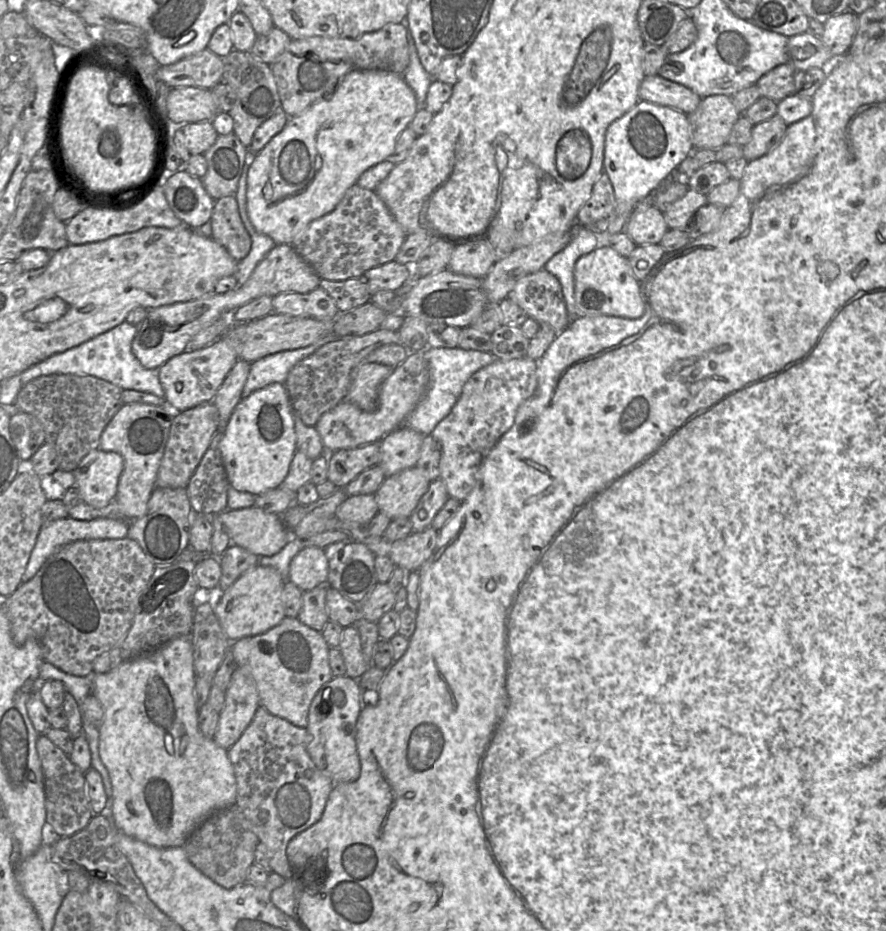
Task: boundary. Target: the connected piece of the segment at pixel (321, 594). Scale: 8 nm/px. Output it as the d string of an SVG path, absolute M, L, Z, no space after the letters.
M327 585L303 593L303 605L297 618L306 626L321 632L329 621L326 608Z

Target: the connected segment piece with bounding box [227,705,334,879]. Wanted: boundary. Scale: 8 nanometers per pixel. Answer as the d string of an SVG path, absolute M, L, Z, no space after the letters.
M259 706L251 723L241 737L227 751L233 765L236 783L236 804L242 810L259 842L267 850L267 858L272 872L278 873L284 879L301 878L299 867L291 870L286 848L289 841L300 832L315 824L322 816L329 794L334 783L319 770L306 750L307 730L289 721L271 714L263 706Z

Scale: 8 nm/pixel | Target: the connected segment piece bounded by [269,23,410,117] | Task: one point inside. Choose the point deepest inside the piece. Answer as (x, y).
(309, 70)

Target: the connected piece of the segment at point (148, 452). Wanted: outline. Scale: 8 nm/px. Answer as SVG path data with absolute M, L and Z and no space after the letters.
M124 404L101 434L99 448L107 452L116 452L124 460L114 501L126 520L135 520L147 513L148 501L156 487L156 477L174 416L175 411L168 405Z

